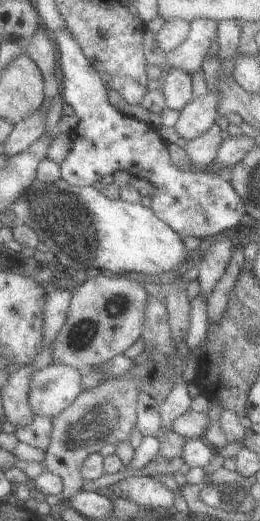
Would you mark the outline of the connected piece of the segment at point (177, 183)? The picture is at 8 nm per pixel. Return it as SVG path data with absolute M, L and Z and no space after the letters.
M66 28L50 33L53 43L56 45L58 62L63 74L62 92L60 101L71 106L78 122L73 129L69 130L71 147L58 167L59 178L69 185L87 187L106 175L111 175L116 170L126 170L129 175L143 178L152 184L153 193L150 196L149 209L154 216L161 220L181 237L194 236L206 238L214 234L228 233L238 224L240 216L244 214L243 200L234 192L229 181L221 176L198 170L178 170L168 158L167 142L162 140L156 128L148 128L147 123L138 121L136 118L117 111L108 103L106 88L100 75L90 66L88 60L82 54L80 47L71 37Z

